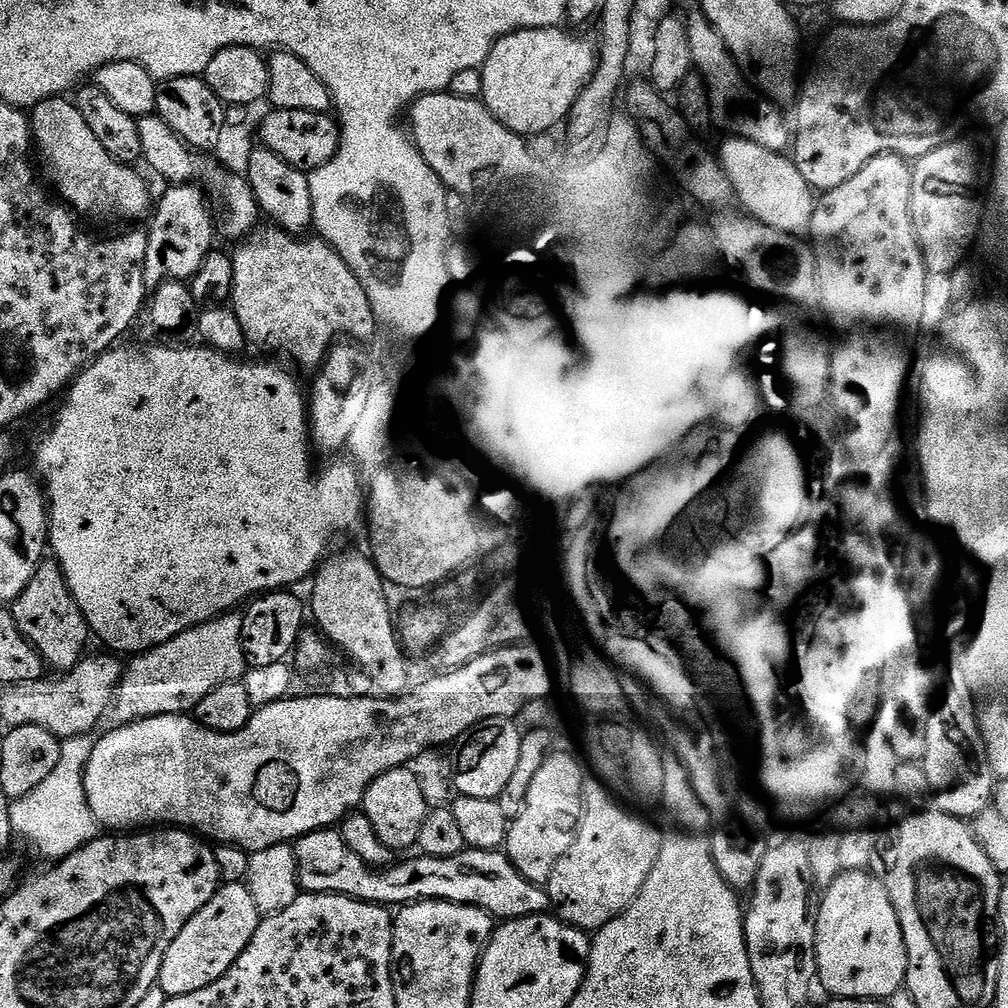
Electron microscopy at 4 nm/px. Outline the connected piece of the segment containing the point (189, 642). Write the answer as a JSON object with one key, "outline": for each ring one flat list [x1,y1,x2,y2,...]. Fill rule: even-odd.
{"outline":[[230,611,170,638,170,642,162,642,149,652,133,655,129,659,132,661,123,669,116,695,112,697,110,716,116,719,115,723,133,724,135,720,151,716,191,713,206,694,223,684,233,683,242,669,239,629,240,616]]}

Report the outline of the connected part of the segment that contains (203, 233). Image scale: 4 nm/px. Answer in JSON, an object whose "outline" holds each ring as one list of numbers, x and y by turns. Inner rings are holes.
{"outline":[[181,184,169,189,157,204,155,201,154,211,151,213,152,225,147,225,146,228,148,241,146,258,142,265,142,279,152,290,165,284,167,280,190,281,214,248,214,216,205,193,192,184]]}

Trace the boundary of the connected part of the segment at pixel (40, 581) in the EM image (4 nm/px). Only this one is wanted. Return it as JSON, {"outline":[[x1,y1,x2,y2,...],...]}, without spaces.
{"outline":[[45,559,37,567,26,588,12,601,10,615,21,636,32,645,49,669,57,668,57,673,63,674,80,663,85,655,84,643,90,640,88,624,68,592,55,559]]}

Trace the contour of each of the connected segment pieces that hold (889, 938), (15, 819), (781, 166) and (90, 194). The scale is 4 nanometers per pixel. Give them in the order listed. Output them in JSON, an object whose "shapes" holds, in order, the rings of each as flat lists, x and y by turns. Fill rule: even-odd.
{"shapes":[[[841,871,840,876,835,880,829,888,823,893,824,901,819,901,818,911,816,913,816,967,818,969,818,980,828,992,833,992,833,997,839,998,858,998,859,1000,882,1000,887,1001,896,995,905,987,906,977,908,975,908,951,904,945,904,935,900,929,898,922,898,914,894,910,894,906,890,902,890,898,886,894,886,890,876,881,876,877,867,871,862,872,846,872]],[[88,734,63,741,60,745,60,757,54,770,50,770,50,774,46,774,44,781,30,795,11,801,8,813,13,833,19,839,21,836,38,855,45,856,48,862,59,862,66,859,70,854,79,850,83,844,87,844,89,840,93,839,94,821,84,798,84,766,92,753,93,743,93,737]],[[732,134,729,137,721,142,718,155,724,173,732,183,735,199,740,199,739,207,766,226,774,226,774,230,807,233,812,226,814,190,806,178,802,178,802,170,798,170,795,159,784,152,760,146,746,136]],[[49,98,35,105,30,112,30,133,34,152,44,163,44,172,56,187,55,195,67,207,80,212,109,212,112,216,125,216,136,220,150,208,148,184,135,171,135,167,120,164,106,150,86,126,75,103,68,98]]]}

